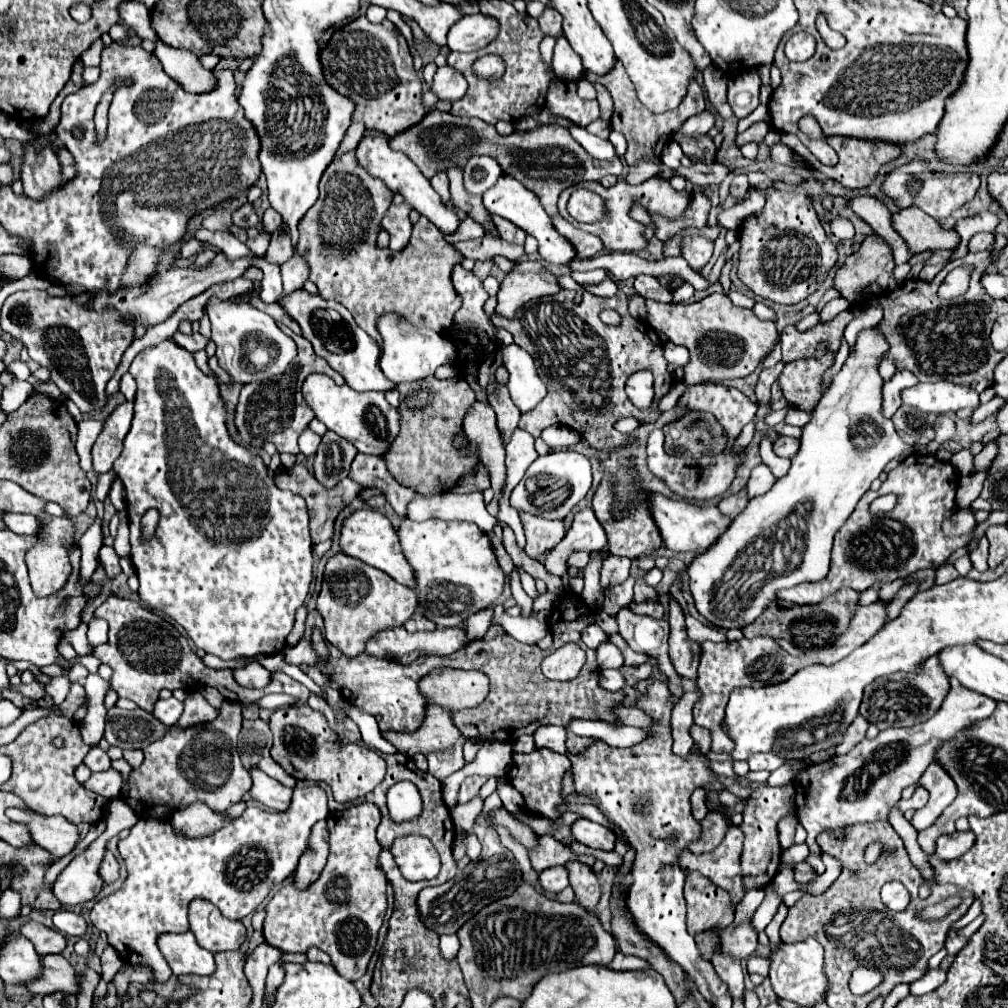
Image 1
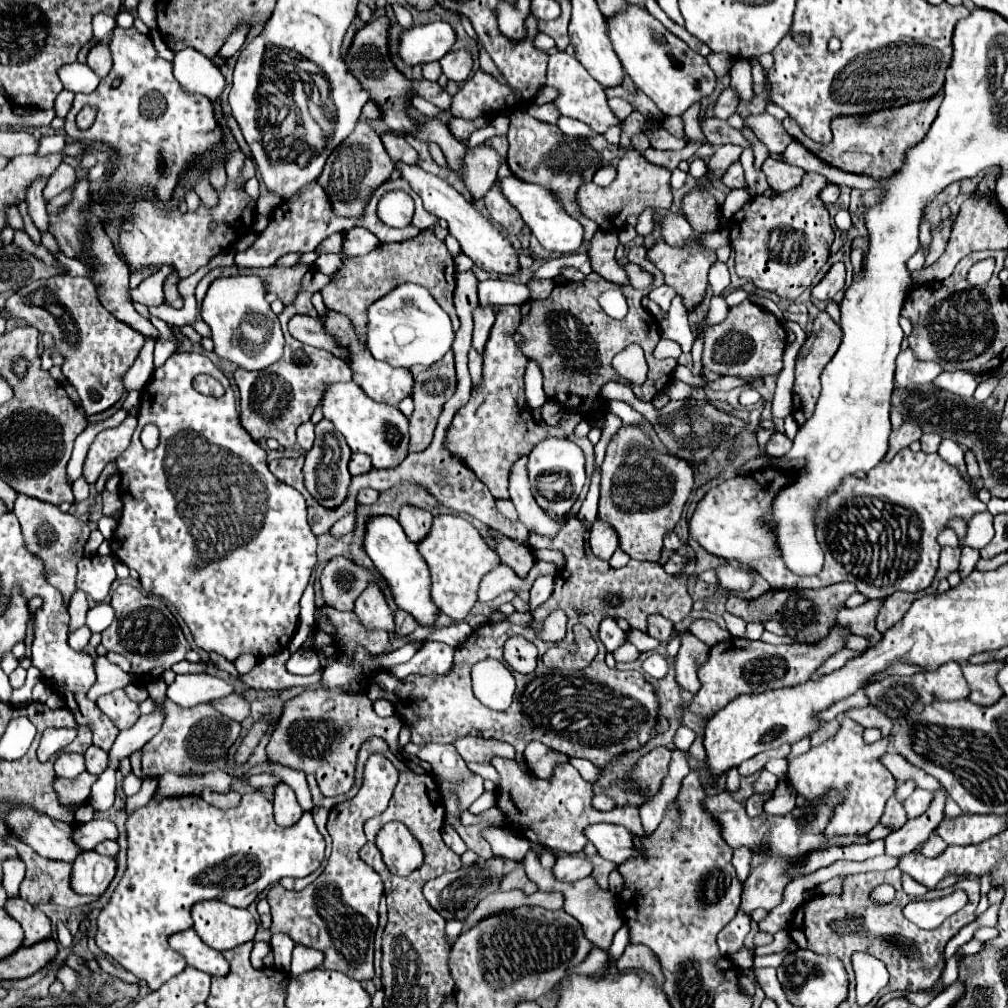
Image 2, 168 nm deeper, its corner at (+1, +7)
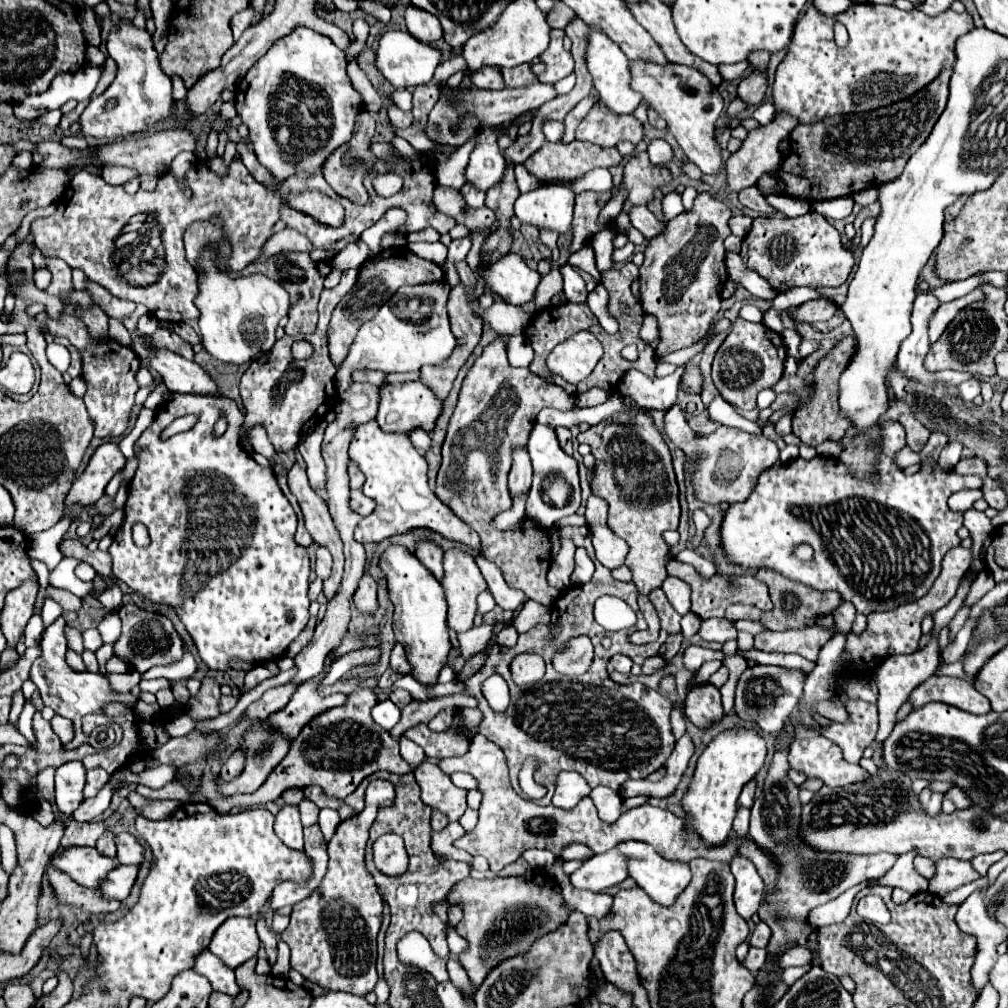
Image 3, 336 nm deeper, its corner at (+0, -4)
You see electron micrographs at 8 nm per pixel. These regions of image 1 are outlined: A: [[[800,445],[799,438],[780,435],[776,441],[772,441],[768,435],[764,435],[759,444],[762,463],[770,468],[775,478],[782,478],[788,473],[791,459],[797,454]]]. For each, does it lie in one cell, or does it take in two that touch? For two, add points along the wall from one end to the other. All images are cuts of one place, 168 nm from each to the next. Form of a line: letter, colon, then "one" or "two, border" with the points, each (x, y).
A: two, border (773, 441), (773, 450), (780, 456), (790, 459)

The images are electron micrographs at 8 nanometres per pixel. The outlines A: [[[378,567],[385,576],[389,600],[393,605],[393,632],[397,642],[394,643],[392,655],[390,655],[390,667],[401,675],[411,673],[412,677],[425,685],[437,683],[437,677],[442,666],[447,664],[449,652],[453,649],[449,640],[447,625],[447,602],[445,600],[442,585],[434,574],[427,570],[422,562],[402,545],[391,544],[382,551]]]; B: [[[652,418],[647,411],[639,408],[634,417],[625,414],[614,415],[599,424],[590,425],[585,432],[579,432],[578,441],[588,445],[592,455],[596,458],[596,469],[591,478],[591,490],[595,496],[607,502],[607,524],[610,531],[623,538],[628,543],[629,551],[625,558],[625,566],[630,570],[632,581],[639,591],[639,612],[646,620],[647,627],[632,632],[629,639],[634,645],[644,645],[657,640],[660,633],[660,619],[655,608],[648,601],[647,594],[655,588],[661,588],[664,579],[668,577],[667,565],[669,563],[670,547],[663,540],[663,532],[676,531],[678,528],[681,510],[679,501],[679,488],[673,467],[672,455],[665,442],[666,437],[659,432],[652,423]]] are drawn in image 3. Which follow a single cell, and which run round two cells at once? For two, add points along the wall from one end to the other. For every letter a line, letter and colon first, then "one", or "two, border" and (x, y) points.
A: two, border (397, 642), (404, 647), (411, 672)
B: one

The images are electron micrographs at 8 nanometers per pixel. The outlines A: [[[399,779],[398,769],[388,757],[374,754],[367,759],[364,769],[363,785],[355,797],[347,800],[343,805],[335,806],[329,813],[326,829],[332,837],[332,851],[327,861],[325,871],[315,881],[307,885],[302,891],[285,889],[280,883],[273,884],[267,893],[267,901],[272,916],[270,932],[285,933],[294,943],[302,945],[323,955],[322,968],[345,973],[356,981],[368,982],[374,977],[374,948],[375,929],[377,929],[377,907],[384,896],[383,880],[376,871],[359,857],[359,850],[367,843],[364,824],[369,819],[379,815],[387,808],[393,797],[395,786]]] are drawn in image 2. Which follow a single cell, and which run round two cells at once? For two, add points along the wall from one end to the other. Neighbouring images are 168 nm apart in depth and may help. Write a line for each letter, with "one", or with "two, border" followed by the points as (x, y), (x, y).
A: one

